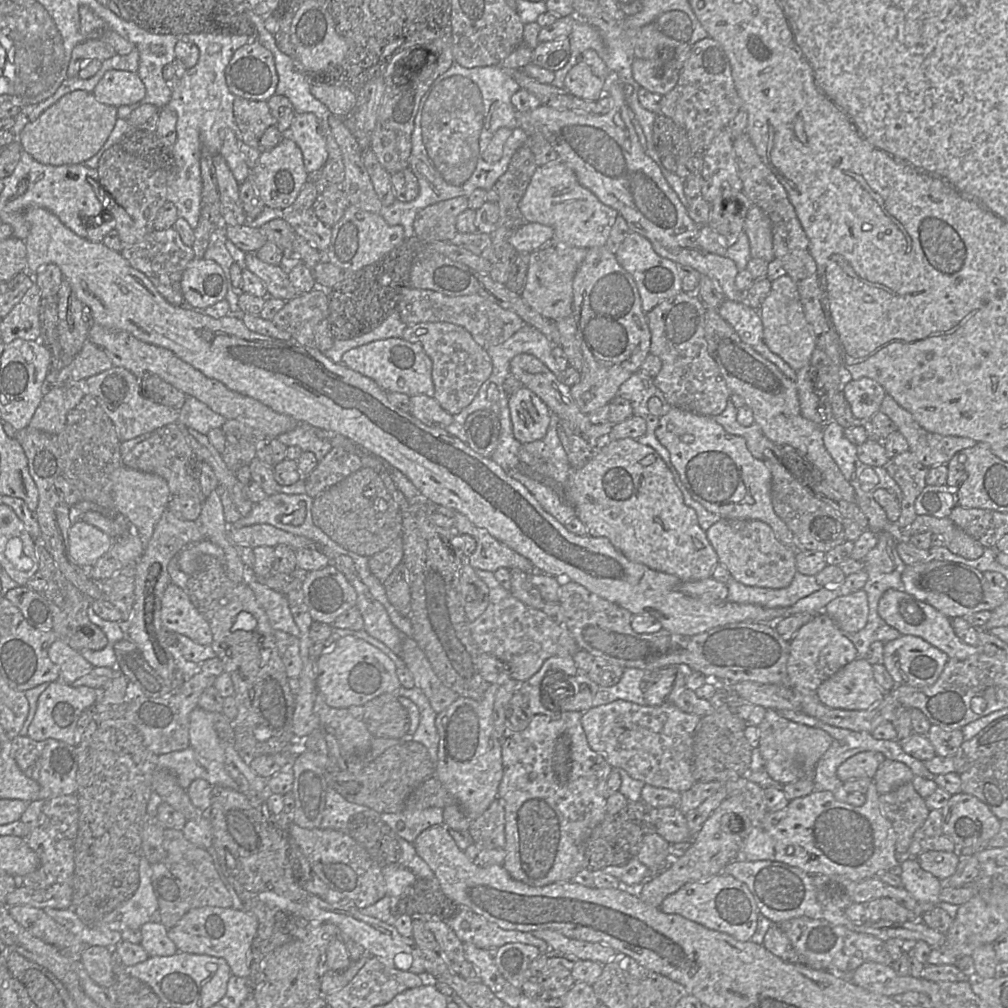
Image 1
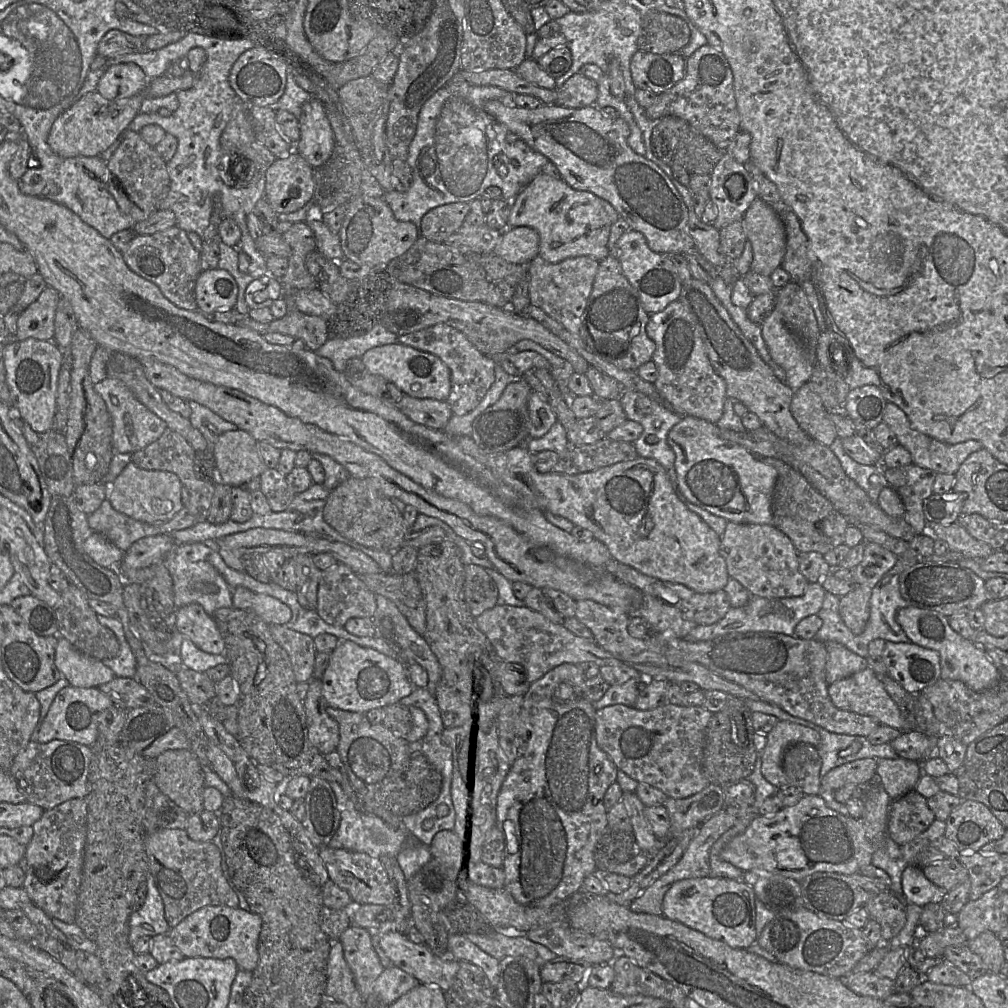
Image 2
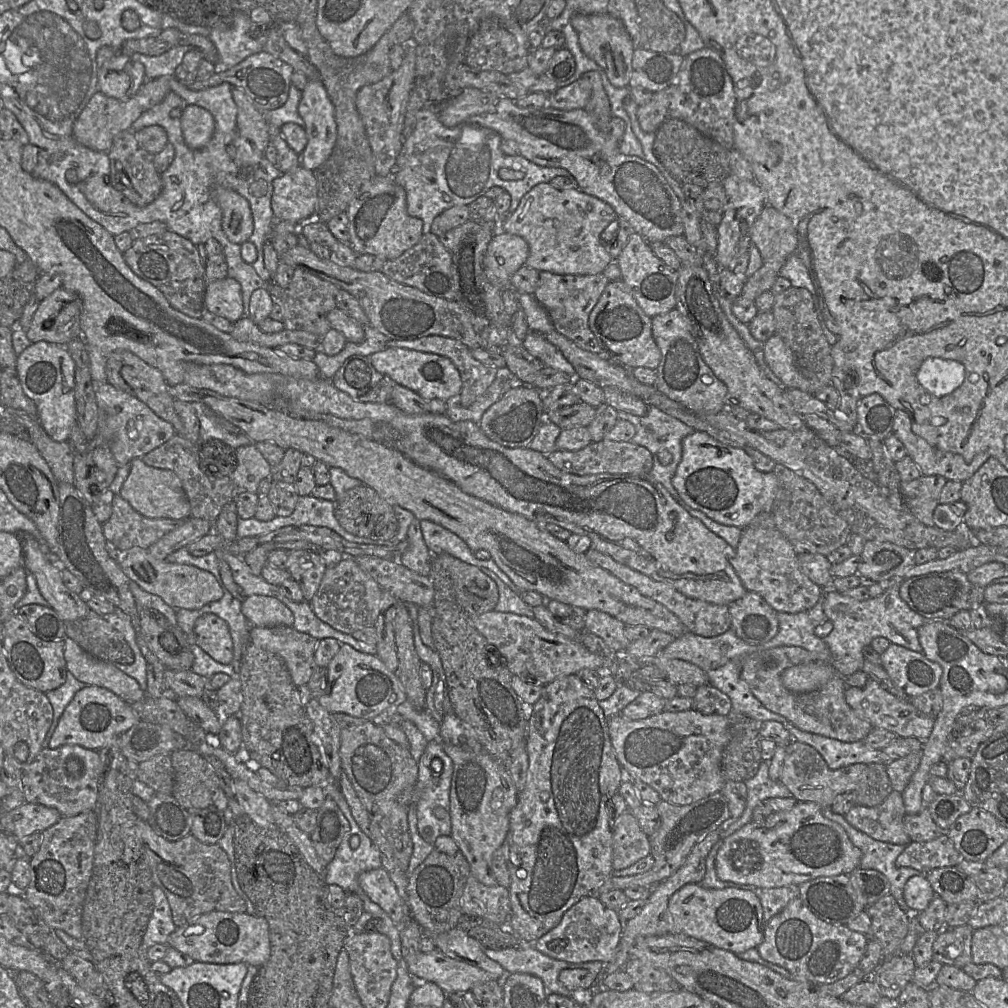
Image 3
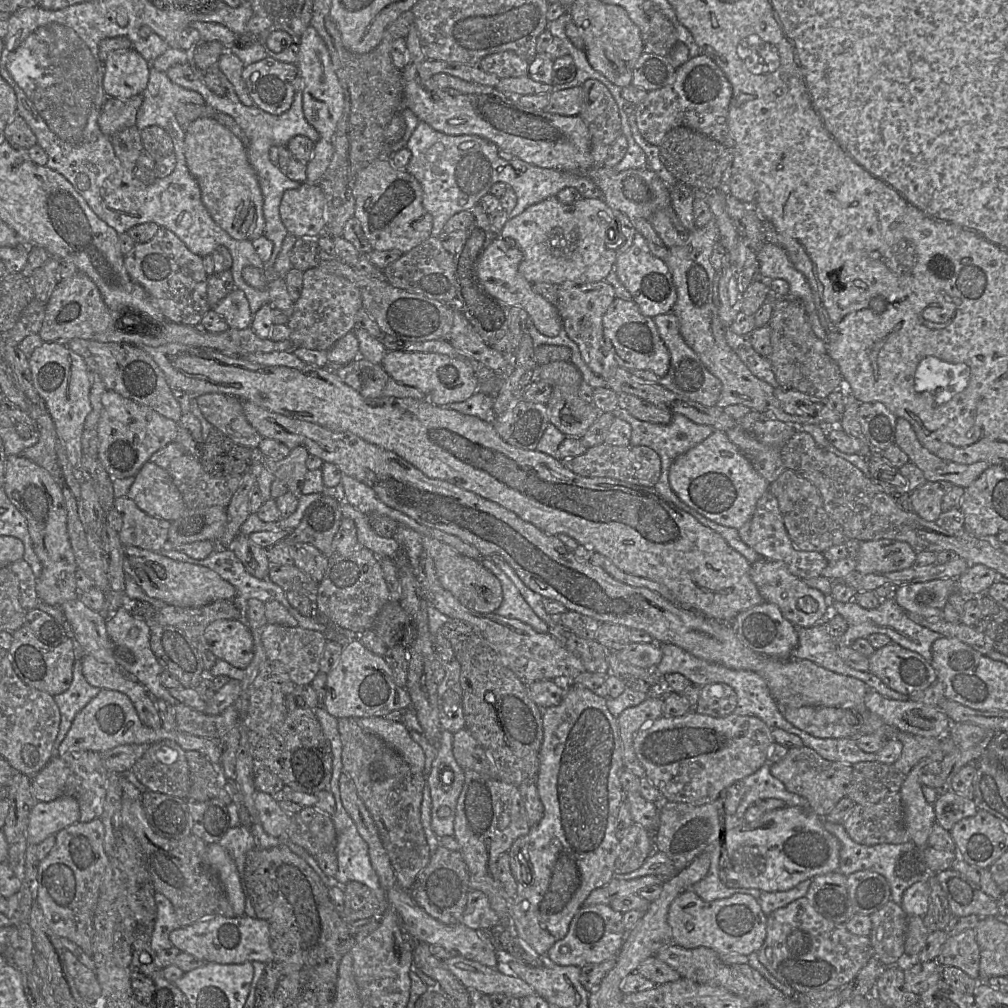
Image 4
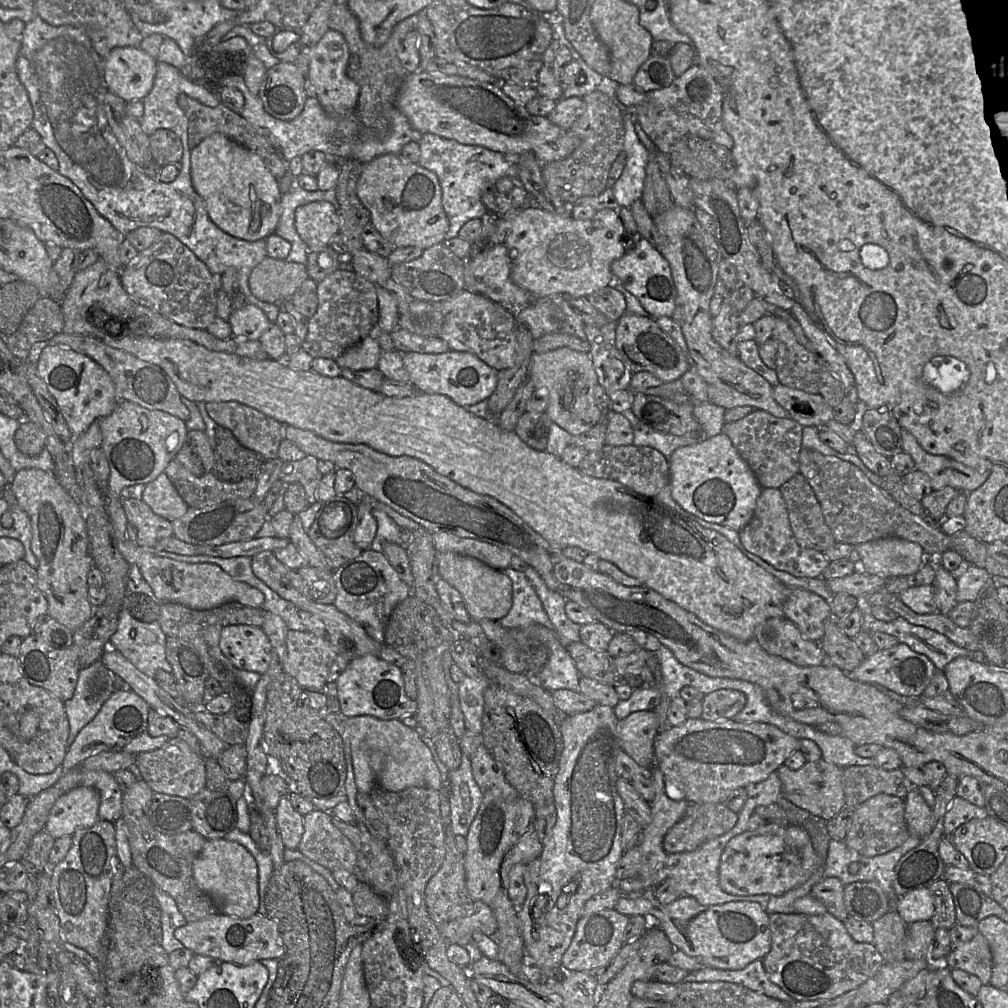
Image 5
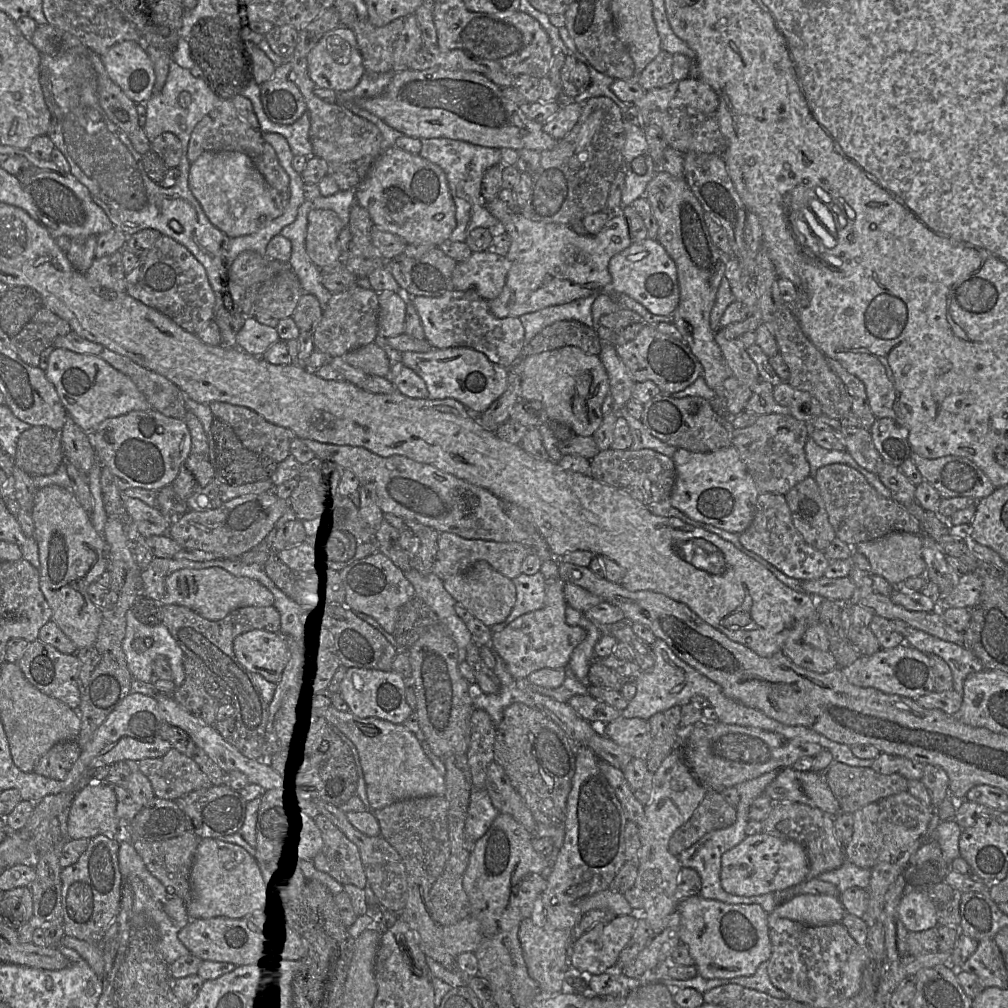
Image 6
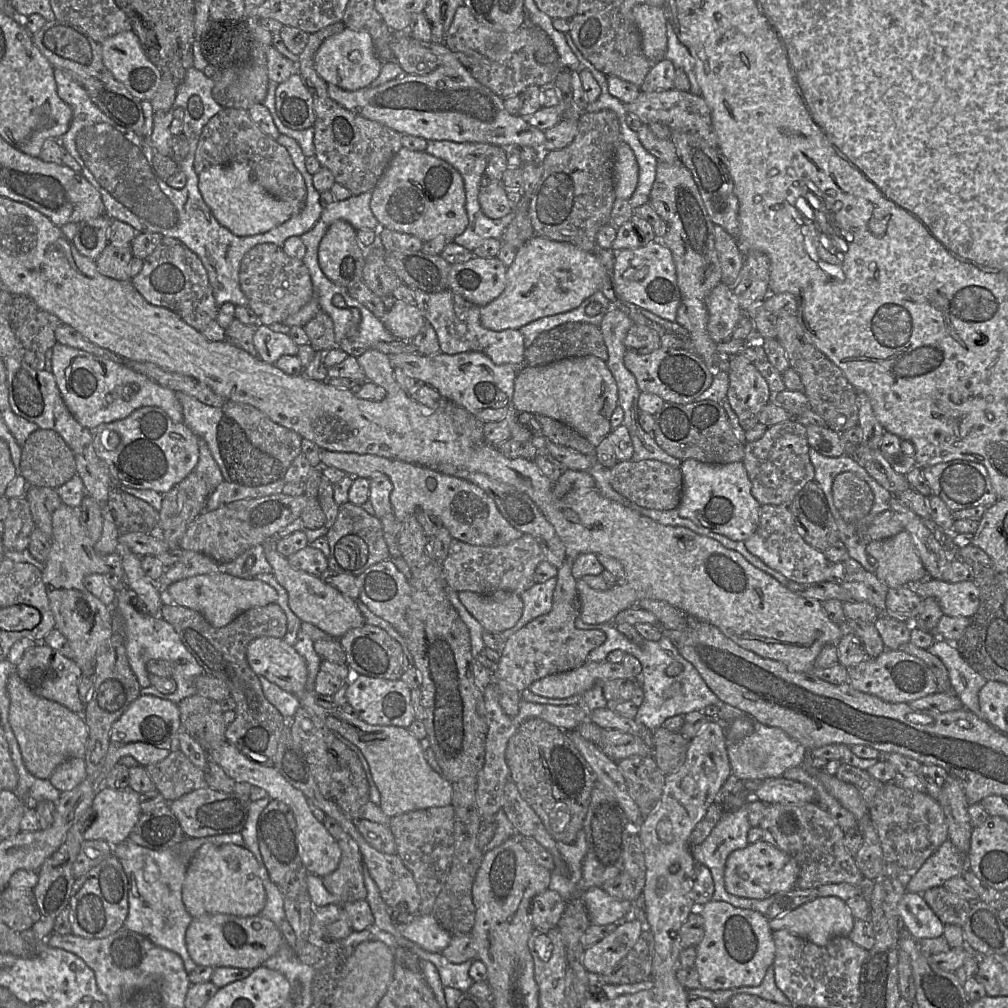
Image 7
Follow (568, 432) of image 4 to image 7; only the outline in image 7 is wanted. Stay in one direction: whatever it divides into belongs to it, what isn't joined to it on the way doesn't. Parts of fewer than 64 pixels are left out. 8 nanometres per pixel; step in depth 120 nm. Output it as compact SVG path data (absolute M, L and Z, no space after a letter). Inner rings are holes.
M593 355L567 357L547 365L519 367L511 405L517 411L558 420L597 446L612 430L610 419L618 406L618 389L606 361Z

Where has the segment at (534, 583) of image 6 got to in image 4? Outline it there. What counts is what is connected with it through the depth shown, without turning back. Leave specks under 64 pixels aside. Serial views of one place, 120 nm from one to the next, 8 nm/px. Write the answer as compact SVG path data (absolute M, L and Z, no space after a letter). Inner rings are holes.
M483 558L481 563L499 579L502 585L503 601L494 613L518 619L539 633L549 633L549 625L537 616L507 575L488 558Z

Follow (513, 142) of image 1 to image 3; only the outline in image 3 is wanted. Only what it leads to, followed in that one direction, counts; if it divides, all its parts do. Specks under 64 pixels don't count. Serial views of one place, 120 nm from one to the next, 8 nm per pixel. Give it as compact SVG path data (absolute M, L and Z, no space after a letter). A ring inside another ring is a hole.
M429 103L417 113L415 127L412 133L404 139L402 147L406 163L404 168L393 175L394 181L405 189L408 214L423 221L423 234L430 232L434 218L444 210L454 206L468 206L478 197L485 195L491 187L501 187L511 196L509 214L512 214L518 207L521 198L535 185L549 183L556 176L572 177L563 168L540 166L520 154L506 155L501 150L503 139L497 132L489 128L475 124L463 124L452 128L444 126L438 118L436 108L434 104ZM501 168L522 171L524 177L520 180L503 180L498 175Z

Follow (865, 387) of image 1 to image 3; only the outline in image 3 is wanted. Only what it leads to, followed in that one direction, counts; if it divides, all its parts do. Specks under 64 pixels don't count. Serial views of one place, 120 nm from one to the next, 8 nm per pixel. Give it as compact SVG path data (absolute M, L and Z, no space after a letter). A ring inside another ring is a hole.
M880 394L861 397L857 404L857 431L866 438L883 441L892 434L895 410Z

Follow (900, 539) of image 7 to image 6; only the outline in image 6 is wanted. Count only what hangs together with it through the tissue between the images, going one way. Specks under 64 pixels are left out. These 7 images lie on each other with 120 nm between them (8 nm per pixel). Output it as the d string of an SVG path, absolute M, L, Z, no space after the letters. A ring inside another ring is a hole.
M891 532L884 537L861 542L852 547L870 563L870 571L899 587L911 577L925 576L921 534Z

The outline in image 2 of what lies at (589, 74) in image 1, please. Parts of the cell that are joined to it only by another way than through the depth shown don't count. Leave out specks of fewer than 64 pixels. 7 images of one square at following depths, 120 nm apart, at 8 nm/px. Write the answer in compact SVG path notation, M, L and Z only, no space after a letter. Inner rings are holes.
M578 72L556 88L556 105L568 108L595 106L598 99L598 83Z

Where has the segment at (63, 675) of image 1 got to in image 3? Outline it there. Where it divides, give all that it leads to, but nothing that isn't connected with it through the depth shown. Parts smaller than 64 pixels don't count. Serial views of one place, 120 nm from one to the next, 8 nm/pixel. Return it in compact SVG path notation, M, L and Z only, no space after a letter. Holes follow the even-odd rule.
M69 637L64 638L64 658L67 671L87 686L105 688L127 704L140 701L145 695L138 682L113 664L96 659Z

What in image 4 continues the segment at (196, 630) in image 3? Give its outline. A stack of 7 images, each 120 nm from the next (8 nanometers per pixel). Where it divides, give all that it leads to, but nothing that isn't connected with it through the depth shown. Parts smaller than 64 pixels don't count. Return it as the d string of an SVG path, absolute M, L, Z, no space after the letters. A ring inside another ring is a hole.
M219 619L210 623L204 638L217 659L234 667L247 668L254 654L253 635L245 621Z

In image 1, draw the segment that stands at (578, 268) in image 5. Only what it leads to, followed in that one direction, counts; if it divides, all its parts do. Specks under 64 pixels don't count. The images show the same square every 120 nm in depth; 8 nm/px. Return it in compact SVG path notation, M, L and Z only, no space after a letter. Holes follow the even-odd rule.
M559 160L537 167L519 203L519 210L525 222L540 223L553 229L550 243L585 249L606 246L612 225L619 215L582 186L575 173Z

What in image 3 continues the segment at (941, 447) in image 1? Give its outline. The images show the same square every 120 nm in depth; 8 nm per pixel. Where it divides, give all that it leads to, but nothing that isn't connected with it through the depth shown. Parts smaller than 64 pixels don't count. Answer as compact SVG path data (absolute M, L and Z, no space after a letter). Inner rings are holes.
M895 410L892 433L903 443L907 455L917 464L922 475L943 476L947 480L964 482L974 475L974 473L987 461L990 455L986 452L977 454L971 461L966 461L961 455L940 450L930 445L925 439L916 435L911 430L911 421L907 413L903 410Z

